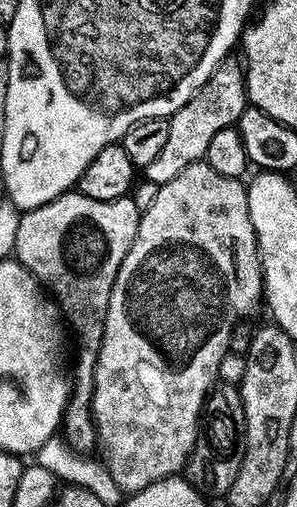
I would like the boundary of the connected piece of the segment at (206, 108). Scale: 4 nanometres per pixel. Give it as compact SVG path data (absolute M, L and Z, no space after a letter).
M228 57L219 64L219 68L211 74L209 81L193 93L193 97L181 109L167 119L169 125L169 137L157 161L153 161L145 169L145 175L152 185L168 183L181 173L191 163L200 162L206 156L209 149L209 140L214 134L221 133L221 129L236 126L241 113L249 105L247 102L247 86L243 80L244 68L240 60L235 57Z

